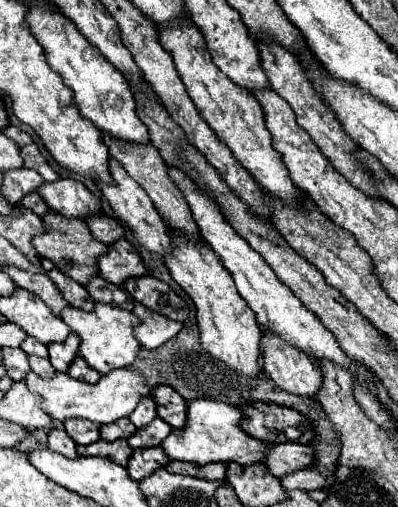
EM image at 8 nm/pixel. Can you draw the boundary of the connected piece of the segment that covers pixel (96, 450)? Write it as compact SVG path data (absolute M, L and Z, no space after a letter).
M97 440L89 446L77 446L77 452L79 456L103 456L103 458L113 460L119 466L127 466L133 454L133 448L129 448L127 440L113 440L113 442Z

